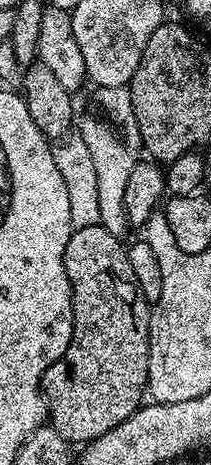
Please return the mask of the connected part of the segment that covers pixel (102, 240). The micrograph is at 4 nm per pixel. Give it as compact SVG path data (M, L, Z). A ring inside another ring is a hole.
M100 224L93 227L79 227L74 229L72 236L67 240L67 248L63 256L63 264L69 277L69 287L73 293L73 331L71 332L71 344L67 348L67 352L58 362L51 364L47 368L43 379L43 393L47 403L48 421L55 428L55 432L59 432L59 436L63 436L63 440L67 440L71 444L77 444L77 442L88 444L99 436L111 432L111 428L123 424L123 420L127 420L136 412L147 394L149 385L149 315L151 313L151 304L141 295L141 289L135 280L135 272L131 272L131 260L129 259L126 243L123 244L121 241L122 239L118 235L107 232L107 228L103 228Z

